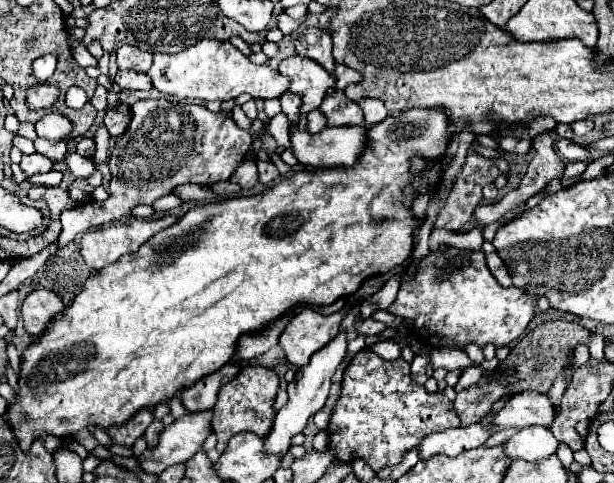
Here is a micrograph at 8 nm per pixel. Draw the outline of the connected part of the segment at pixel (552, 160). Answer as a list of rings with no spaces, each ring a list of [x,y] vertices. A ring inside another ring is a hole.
[[[541,133],[533,139],[535,157],[529,163],[529,169],[527,169],[521,185],[515,191],[507,193],[499,203],[489,205],[489,213],[487,213],[487,209],[483,211],[483,205],[479,205],[477,213],[475,213],[475,227],[487,227],[489,223],[495,223],[501,215],[511,211],[515,205],[525,203],[531,195],[541,191],[549,181],[563,177],[565,163],[557,155],[557,151],[553,147],[553,139],[555,139],[553,133]]]

